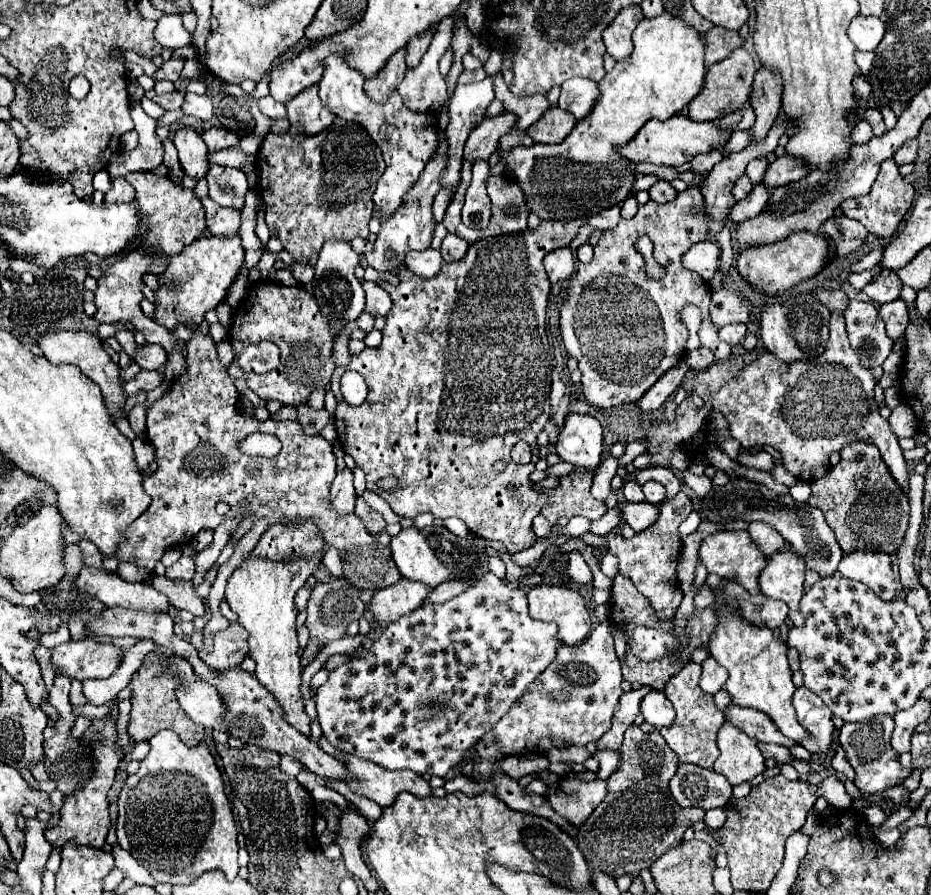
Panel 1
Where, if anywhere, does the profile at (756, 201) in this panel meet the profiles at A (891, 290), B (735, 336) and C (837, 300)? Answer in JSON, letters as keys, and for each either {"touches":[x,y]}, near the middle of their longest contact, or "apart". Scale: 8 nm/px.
{"A":"apart","B":"apart","C":"apart"}

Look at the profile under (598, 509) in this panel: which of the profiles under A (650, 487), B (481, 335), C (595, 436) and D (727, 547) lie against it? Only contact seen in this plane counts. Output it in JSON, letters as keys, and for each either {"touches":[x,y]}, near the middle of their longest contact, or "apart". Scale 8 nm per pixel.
{"A":"apart","B":{"touches":[544,501]},"C":{"touches":[584,468]},"D":"apart"}

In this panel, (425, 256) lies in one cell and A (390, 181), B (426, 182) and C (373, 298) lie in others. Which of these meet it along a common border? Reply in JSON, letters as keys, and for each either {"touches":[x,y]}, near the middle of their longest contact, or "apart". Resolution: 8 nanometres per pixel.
{"A":"apart","B":{"touches":[414,250]},"C":"apart"}

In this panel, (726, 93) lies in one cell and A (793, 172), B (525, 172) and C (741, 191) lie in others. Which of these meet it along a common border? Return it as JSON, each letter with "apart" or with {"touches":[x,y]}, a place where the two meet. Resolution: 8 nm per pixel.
{"A":"apart","B":{"touches":[700,89]},"C":"apart"}

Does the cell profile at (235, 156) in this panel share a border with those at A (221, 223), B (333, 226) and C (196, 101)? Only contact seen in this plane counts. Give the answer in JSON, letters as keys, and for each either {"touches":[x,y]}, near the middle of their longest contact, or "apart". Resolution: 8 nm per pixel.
{"A":"apart","B":{"touches":[257,171]},"C":"apart"}

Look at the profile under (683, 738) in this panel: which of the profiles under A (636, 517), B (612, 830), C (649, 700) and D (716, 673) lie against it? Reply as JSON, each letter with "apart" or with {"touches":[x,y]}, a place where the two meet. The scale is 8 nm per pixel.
{"A":"apart","B":{"touches":[669,746]},"C":{"touches":[674,710]},"D":{"touches":[700,686]}}

